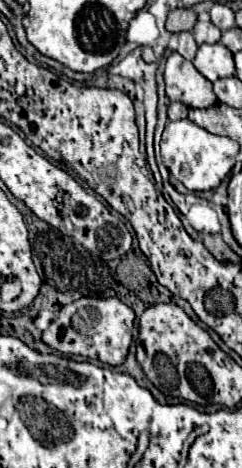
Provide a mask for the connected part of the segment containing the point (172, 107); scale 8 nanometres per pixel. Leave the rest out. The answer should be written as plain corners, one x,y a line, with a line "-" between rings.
173,102
173,104
169,104
169,108
167,108
169,120
181,120
181,118
187,118
187,112
189,112
189,108
187,108
185,104
181,104
181,102

